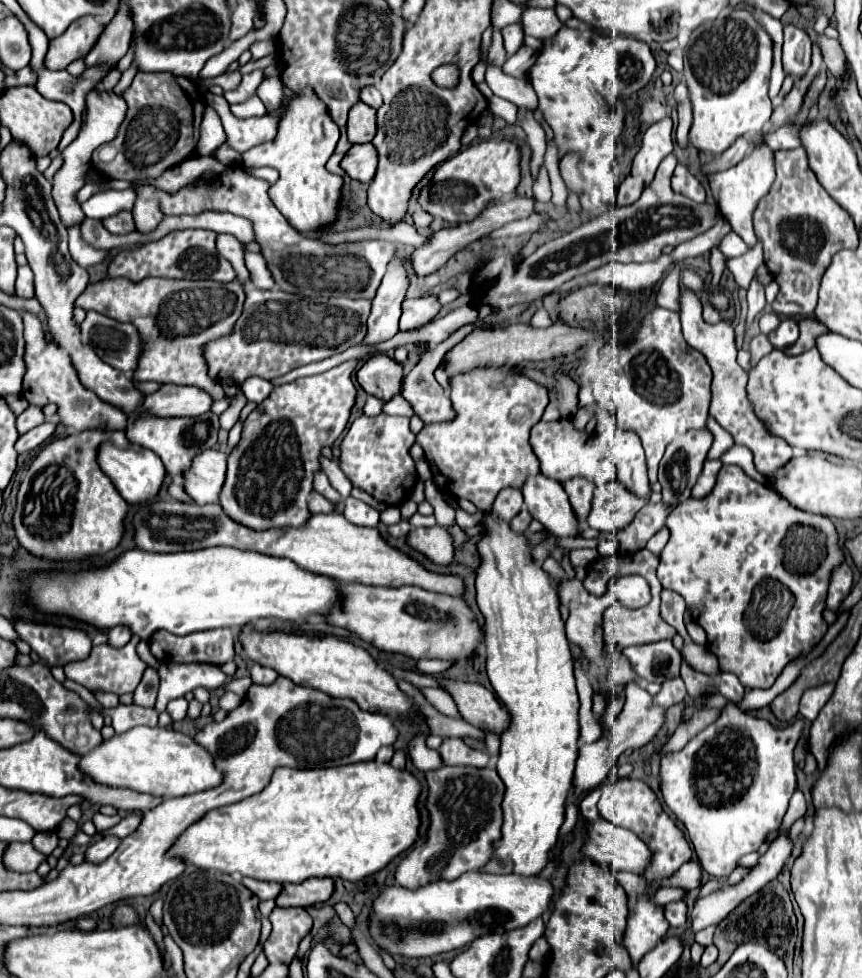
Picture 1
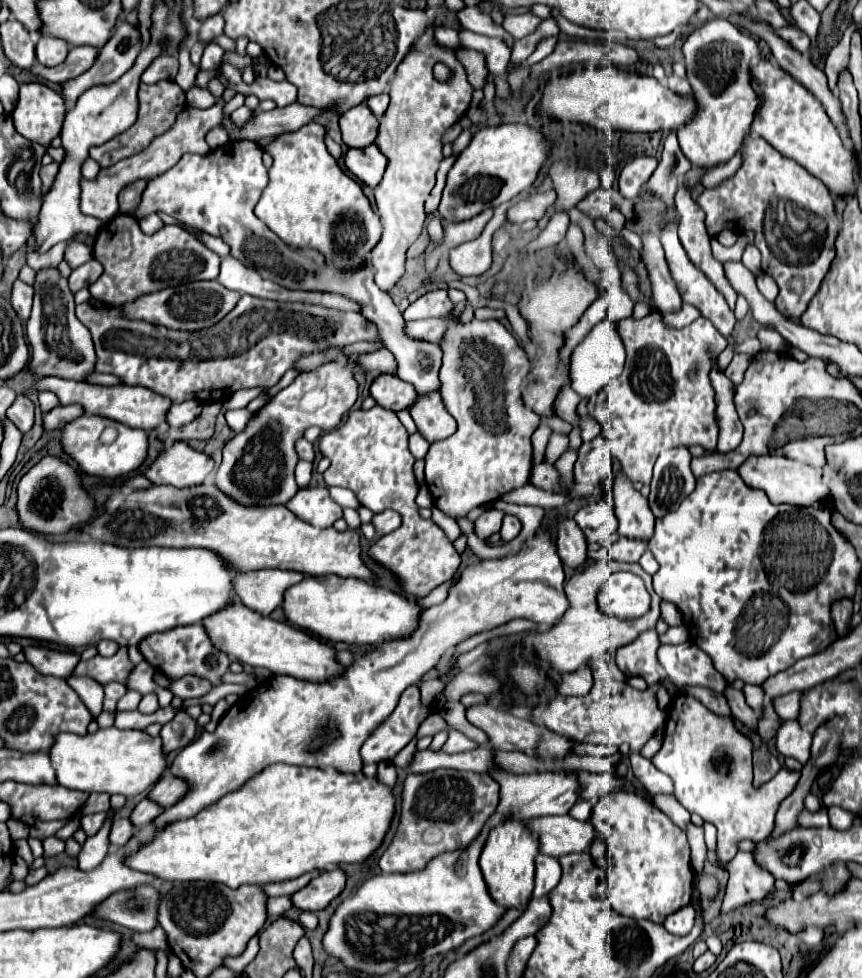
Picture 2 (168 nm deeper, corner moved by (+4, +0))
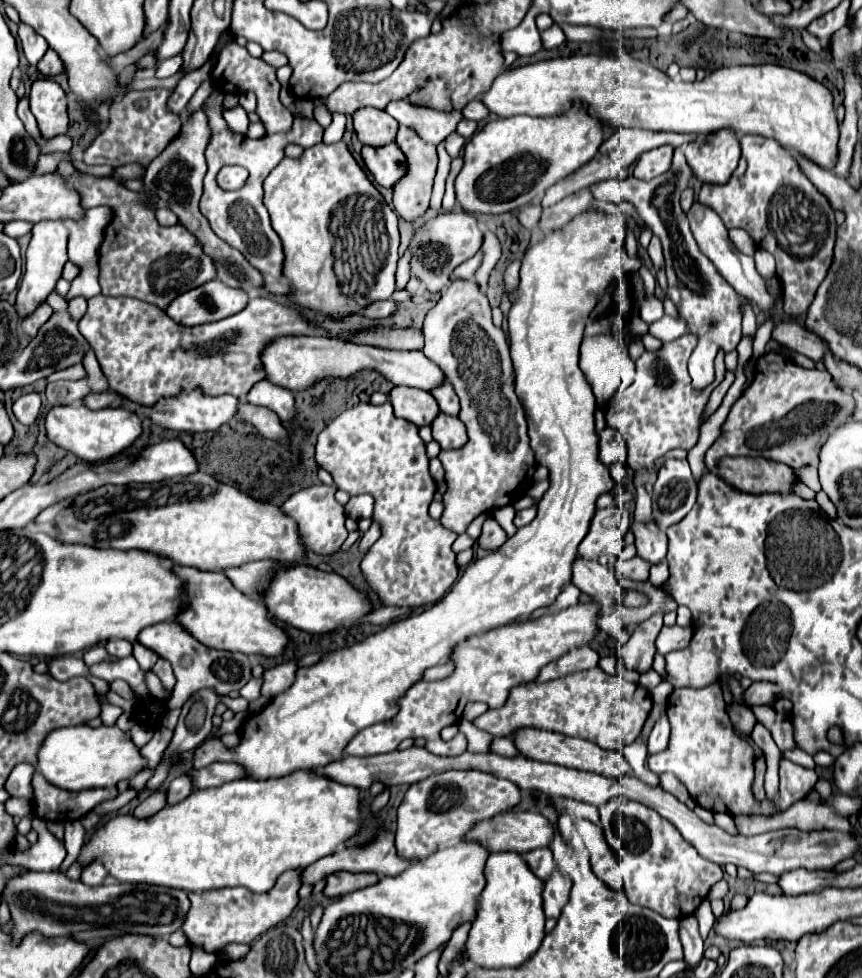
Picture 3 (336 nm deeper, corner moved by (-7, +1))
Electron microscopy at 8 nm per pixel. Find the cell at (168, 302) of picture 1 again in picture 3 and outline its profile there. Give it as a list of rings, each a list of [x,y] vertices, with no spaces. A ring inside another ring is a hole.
[[[210,280],[204,286],[180,294],[168,306],[166,314],[178,324],[200,326],[240,312],[246,302],[246,292],[240,288],[230,288],[220,280]]]

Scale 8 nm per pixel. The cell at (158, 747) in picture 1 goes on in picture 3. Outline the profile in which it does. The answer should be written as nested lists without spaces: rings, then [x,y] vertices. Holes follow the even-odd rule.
[[[68,726],[52,730],[42,740],[36,768],[56,788],[78,792],[118,784],[120,780],[138,774],[144,764],[146,760],[140,756],[140,750],[118,726]]]

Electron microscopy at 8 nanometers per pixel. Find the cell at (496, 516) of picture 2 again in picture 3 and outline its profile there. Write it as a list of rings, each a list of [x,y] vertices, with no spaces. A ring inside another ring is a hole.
[[[488,518],[482,526],[482,536],[478,538],[478,548],[482,550],[498,550],[506,542],[506,532],[494,518]]]

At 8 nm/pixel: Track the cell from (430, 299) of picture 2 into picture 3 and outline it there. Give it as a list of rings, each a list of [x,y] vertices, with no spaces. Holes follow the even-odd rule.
[[[456,278],[442,292],[438,304],[426,314],[422,352],[426,354],[426,358],[430,358],[434,364],[440,366],[440,370],[446,374],[446,380],[454,386],[462,406],[460,420],[468,428],[470,440],[464,448],[450,452],[442,450],[438,456],[446,470],[446,482],[448,482],[448,492],[444,494],[444,514],[440,522],[444,528],[462,534],[476,516],[484,512],[492,512],[492,508],[508,506],[516,498],[522,498],[522,494],[526,494],[526,490],[532,486],[534,482],[532,474],[536,470],[536,460],[530,450],[528,444],[530,440],[526,434],[524,408],[514,392],[514,370],[508,352],[508,340],[502,328],[496,328],[492,324],[490,304],[474,280]]]

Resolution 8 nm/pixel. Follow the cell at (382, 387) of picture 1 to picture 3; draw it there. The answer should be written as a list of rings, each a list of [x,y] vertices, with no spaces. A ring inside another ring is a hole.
[[[396,386],[390,392],[390,400],[394,406],[394,414],[398,418],[410,420],[416,426],[430,426],[432,420],[440,414],[436,398],[424,390]]]

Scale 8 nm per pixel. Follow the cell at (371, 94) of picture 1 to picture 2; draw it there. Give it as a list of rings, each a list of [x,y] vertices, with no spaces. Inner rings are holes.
[[[387,93],[373,95],[373,97],[369,97],[369,99],[367,99],[367,105],[369,105],[369,109],[371,109],[377,117],[381,117],[381,115],[385,113],[387,105],[389,105],[389,95],[387,95]]]

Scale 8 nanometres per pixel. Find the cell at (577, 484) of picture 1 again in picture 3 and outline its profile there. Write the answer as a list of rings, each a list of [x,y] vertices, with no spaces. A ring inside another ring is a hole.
[[[604,428],[600,434],[600,460],[610,466],[616,460],[626,460],[626,440],[614,428]]]

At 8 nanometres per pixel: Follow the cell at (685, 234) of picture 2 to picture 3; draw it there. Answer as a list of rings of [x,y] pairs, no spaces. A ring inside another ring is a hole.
[[[746,304],[744,306],[744,322],[742,322],[742,334],[744,336],[750,336],[750,338],[754,338],[754,334],[756,334],[756,318],[754,318],[754,312],[752,312],[752,306],[750,304]]]

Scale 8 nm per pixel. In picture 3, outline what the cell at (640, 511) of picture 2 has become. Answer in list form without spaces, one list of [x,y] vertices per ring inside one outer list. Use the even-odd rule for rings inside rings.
[[[652,520],[648,524],[632,524],[638,556],[648,564],[660,564],[666,558],[668,536]]]

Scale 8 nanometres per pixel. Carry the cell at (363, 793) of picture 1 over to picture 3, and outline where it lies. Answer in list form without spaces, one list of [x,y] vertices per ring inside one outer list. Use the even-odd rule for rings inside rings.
[[[296,770],[288,776],[282,778],[268,778],[268,780],[232,780],[226,782],[220,788],[206,788],[200,792],[192,792],[188,798],[184,798],[180,804],[174,806],[166,806],[160,812],[156,812],[150,818],[136,818],[132,814],[118,814],[114,818],[110,818],[108,822],[100,824],[92,836],[86,840],[86,844],[82,846],[80,856],[76,858],[76,862],[84,868],[86,864],[92,862],[102,862],[104,868],[108,870],[108,876],[112,876],[116,882],[126,882],[126,884],[156,884],[156,886],[168,886],[168,888],[178,888],[178,890],[192,890],[192,892],[204,892],[204,890],[214,890],[214,888],[228,888],[228,886],[244,886],[256,894],[264,894],[270,892],[272,884],[276,882],[276,878],[286,872],[286,870],[294,870],[294,868],[306,868],[308,864],[314,864],[316,860],[334,854],[338,848],[342,848],[342,844],[358,830],[360,826],[360,790],[354,786],[344,786],[338,784],[326,776],[318,776],[310,770]]]

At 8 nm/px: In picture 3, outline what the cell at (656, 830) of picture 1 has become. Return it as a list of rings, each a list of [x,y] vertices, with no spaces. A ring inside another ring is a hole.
[[[624,796],[612,798],[600,808],[600,820],[602,828],[604,828],[604,838],[610,844],[610,848],[614,850],[618,866],[622,870],[624,892],[626,892],[628,900],[636,906],[650,908],[666,918],[690,916],[698,908],[698,904],[708,896],[710,888],[724,876],[724,872],[718,864],[698,856],[696,848],[682,838],[682,834],[676,830],[676,826],[672,822],[668,822],[660,814],[656,814],[652,808],[648,808],[640,802],[628,800]]]

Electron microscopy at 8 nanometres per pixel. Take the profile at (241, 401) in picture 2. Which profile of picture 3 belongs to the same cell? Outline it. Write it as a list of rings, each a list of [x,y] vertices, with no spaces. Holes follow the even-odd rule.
[[[192,388],[192,390],[178,392],[176,396],[158,400],[158,404],[152,408],[156,410],[156,416],[152,416],[152,422],[160,428],[174,430],[174,432],[206,432],[206,430],[220,428],[222,424],[230,422],[232,416],[236,416],[238,398],[236,396],[204,396],[200,388]]]

